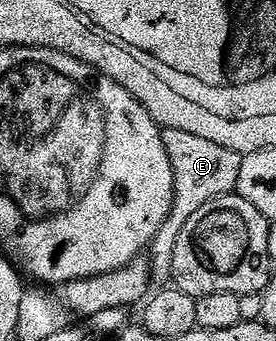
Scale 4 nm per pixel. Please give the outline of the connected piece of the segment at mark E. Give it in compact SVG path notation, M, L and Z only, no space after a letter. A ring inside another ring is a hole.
M163 129L161 134L167 155L170 156L171 167L174 168L175 192L171 212L167 220L160 225L160 230L148 249L151 281L158 286L167 285L171 281L174 247L186 221L210 200L233 193L237 189L243 160L243 155L233 149L224 148L181 129Z

